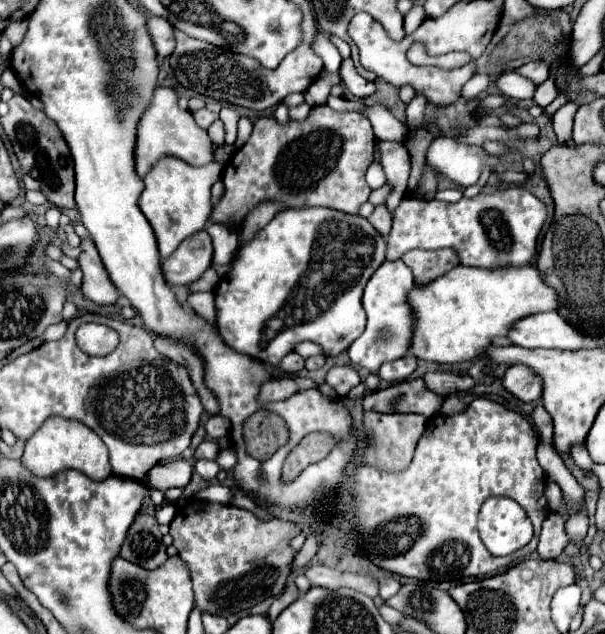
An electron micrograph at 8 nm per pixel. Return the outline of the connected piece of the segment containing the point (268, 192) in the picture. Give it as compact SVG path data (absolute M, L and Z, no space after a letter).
M327 104L313 106L309 116L301 122L289 120L285 124L277 122L273 116L263 116L253 124L253 134L247 144L237 150L223 172L225 194L211 214L211 222L239 228L245 216L265 198L275 198L283 202L285 208L301 206L327 206L347 214L357 214L359 206L367 202L371 188L365 182L365 172L373 162L375 136L369 120L359 112L337 112Z

